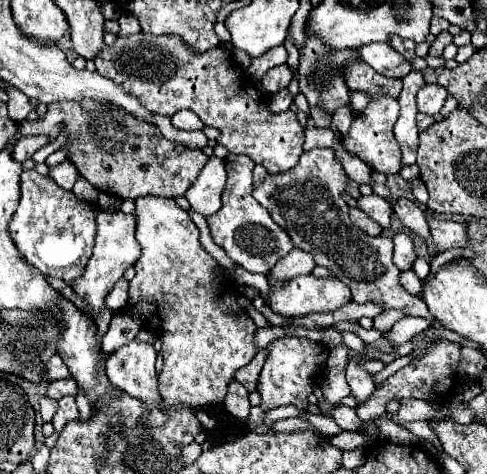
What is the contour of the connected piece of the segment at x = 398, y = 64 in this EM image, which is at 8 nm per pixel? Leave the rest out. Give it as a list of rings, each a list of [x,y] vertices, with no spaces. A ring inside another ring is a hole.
[[[373,42],[369,46],[361,46],[357,52],[363,62],[367,62],[371,68],[375,68],[383,76],[405,78],[411,72],[411,64],[391,44]]]

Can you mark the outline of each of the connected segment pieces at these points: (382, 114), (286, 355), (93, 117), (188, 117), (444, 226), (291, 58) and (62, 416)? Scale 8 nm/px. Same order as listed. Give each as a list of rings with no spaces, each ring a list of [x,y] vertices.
[[[379,96],[371,100],[365,112],[353,120],[347,138],[343,138],[343,146],[347,148],[347,152],[359,156],[371,170],[383,174],[397,174],[401,170],[401,150],[393,136],[393,124],[397,116],[399,116],[399,104],[395,98]]]
[[[279,338],[271,342],[269,356],[259,374],[257,392],[261,394],[261,408],[265,408],[267,412],[271,408],[293,404],[299,410],[307,410],[309,408],[307,398],[315,390],[317,376],[327,368],[327,356],[329,350],[323,344],[311,342],[307,338]]]
[[[83,100],[79,104],[53,102],[47,106],[47,114],[37,122],[23,120],[21,134],[47,134],[55,140],[61,126],[67,126],[69,140],[77,138],[73,146],[69,146],[69,160],[77,166],[79,174],[97,190],[121,200],[135,200],[141,196],[183,196],[209,160],[201,150],[189,150],[181,144],[165,140],[157,126],[137,120],[121,108],[93,100]]]
[[[179,110],[177,114],[171,116],[171,122],[179,130],[203,130],[205,124],[201,124],[201,118],[195,116],[195,112],[189,110]]]
[[[427,216],[429,232],[435,242],[437,252],[445,252],[451,248],[463,248],[467,244],[467,226],[453,220],[437,220]]]
[[[287,36],[287,38],[285,39],[284,47],[288,51],[287,65],[294,72],[297,69],[297,66],[299,65],[300,54],[298,52],[298,49],[293,45],[290,36]]]
[[[63,396],[59,400],[59,410],[57,414],[53,416],[53,426],[57,432],[61,432],[61,428],[71,422],[71,420],[77,420],[79,412],[77,412],[77,406],[75,406],[75,398],[73,396]]]

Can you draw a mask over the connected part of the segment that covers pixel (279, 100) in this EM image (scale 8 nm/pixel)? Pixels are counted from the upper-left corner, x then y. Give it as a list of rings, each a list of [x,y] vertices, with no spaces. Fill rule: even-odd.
[[[285,88],[285,90],[281,90],[281,92],[277,92],[277,94],[273,94],[271,98],[269,98],[269,112],[285,112],[285,110],[289,110],[289,106],[291,106],[291,102],[293,102],[293,98],[291,98],[291,94],[289,94],[289,90]]]

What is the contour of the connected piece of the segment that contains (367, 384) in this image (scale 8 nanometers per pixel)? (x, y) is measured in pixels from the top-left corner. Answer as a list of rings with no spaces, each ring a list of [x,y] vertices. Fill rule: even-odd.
[[[355,360],[349,362],[345,372],[347,372],[347,382],[351,386],[351,396],[355,396],[357,404],[363,404],[375,392],[373,376],[367,370],[363,370]]]

